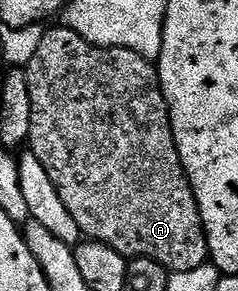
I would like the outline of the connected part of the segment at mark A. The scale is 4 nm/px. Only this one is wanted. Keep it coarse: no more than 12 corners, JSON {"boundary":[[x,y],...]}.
{"boundary":[[45,29],[30,153],[85,239],[205,265],[160,75]]}

